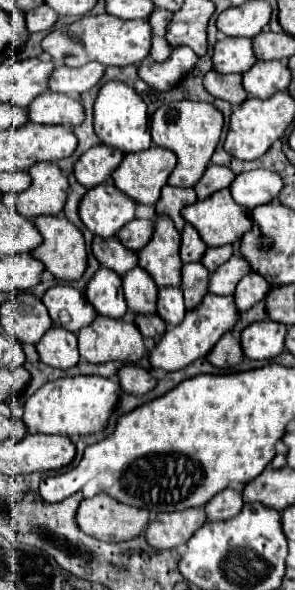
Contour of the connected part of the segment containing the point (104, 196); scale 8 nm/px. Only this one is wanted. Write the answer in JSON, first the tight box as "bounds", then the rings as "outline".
{"bounds":[79,182,135,238],"outline":[[[105,182],[91,188],[83,196],[79,216],[95,236],[115,238],[119,230],[135,218],[135,208],[135,200],[127,198],[127,194],[121,192],[113,182]]]}

